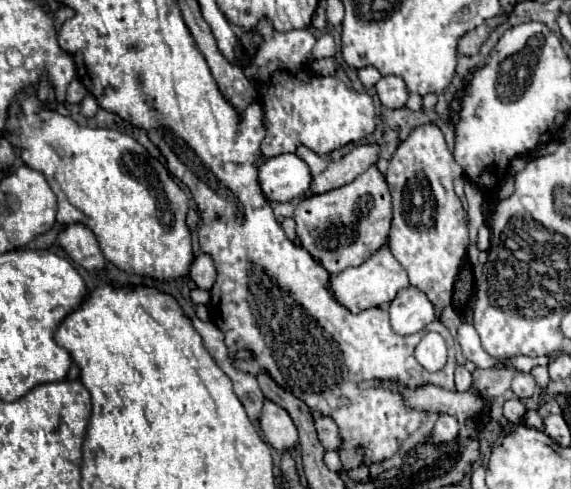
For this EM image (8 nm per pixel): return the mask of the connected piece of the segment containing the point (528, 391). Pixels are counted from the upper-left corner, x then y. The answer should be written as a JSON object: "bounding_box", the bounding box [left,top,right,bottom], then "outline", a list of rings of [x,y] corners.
{"bounding_box":[512,374,536,400],"outline":[[[518,374],[512,382],[512,390],[520,400],[532,398],[534,392],[536,392],[536,382],[534,382],[532,374]]]}

